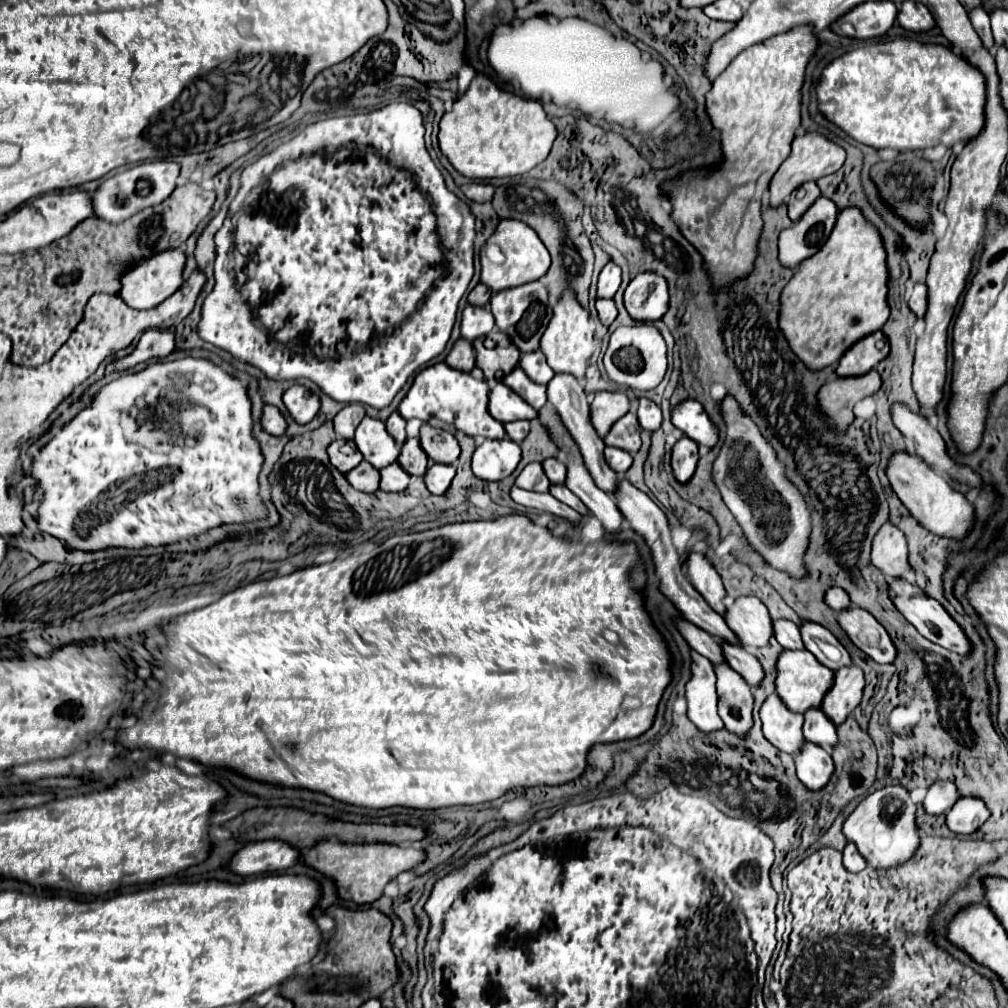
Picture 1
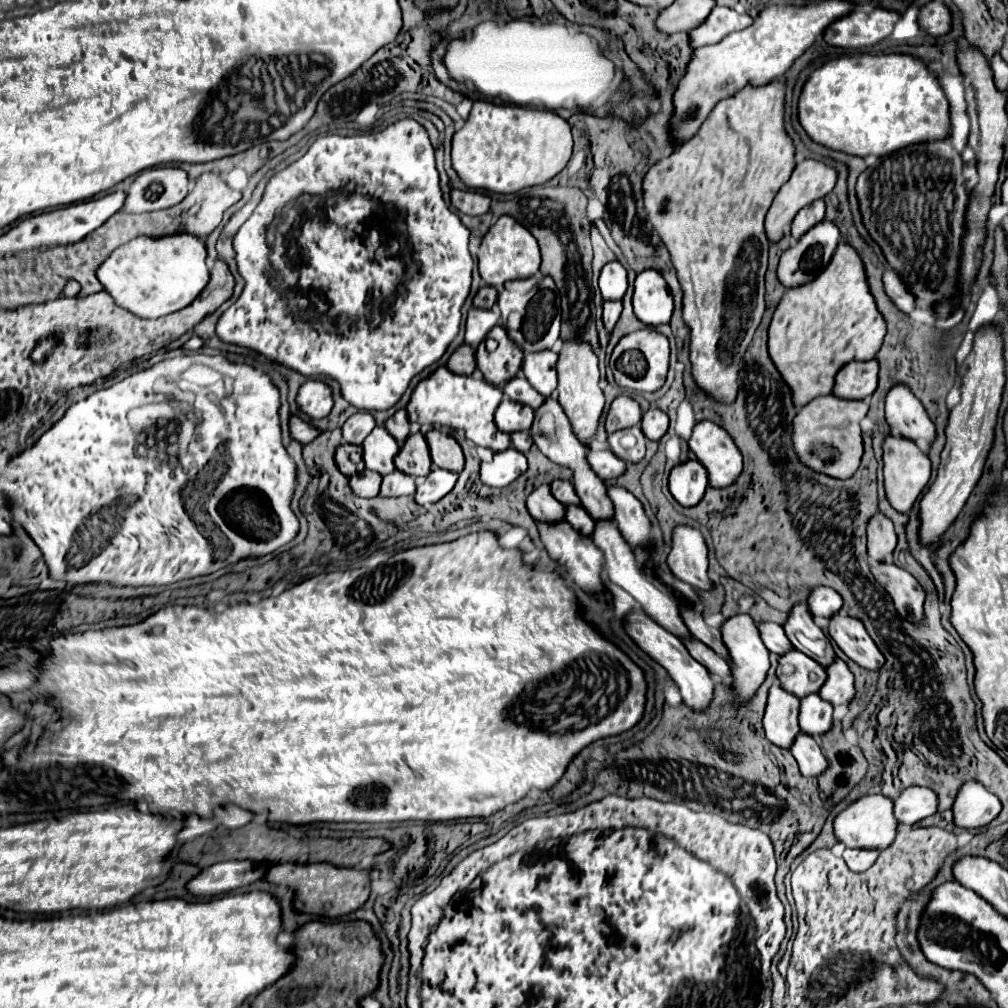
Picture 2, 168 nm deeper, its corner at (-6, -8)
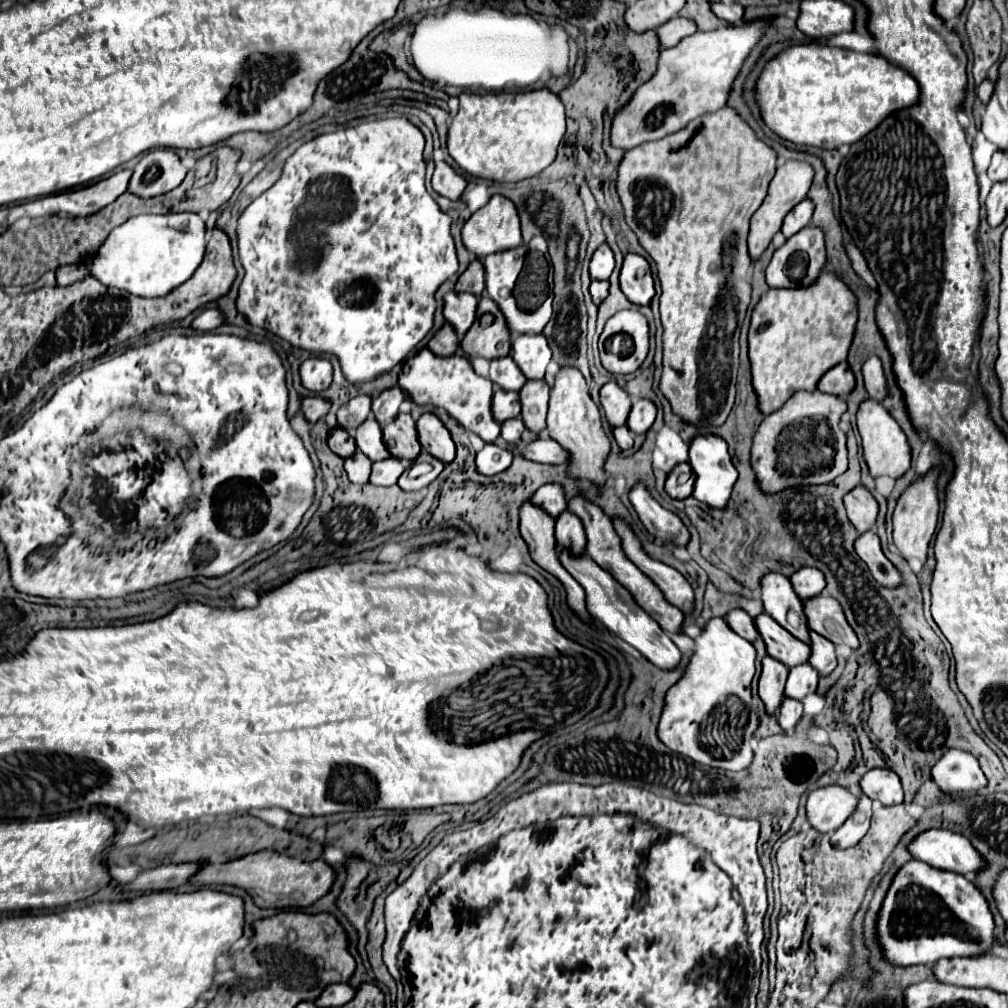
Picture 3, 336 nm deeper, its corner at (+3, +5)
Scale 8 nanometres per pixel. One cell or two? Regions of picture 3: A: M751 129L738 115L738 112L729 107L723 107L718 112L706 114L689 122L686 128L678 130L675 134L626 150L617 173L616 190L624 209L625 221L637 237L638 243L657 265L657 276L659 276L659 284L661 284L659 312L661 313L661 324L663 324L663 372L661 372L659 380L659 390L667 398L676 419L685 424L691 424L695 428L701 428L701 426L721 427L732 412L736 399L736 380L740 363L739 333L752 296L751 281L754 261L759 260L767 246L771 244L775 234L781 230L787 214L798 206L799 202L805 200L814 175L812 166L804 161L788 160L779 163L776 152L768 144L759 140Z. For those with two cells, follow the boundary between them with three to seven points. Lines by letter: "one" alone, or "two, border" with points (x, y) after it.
A: two, border (779, 163), (767, 186), (766, 196), (749, 220), (746, 248), (753, 261)

